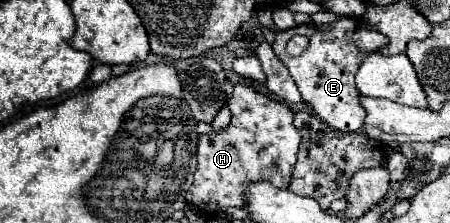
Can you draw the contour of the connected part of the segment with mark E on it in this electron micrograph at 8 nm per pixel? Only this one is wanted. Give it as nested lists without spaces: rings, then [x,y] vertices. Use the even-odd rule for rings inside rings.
[[[339,18],[337,22],[329,24],[301,24],[291,30],[277,32],[273,42],[275,54],[291,72],[303,100],[325,124],[341,132],[357,132],[363,126],[365,110],[361,110],[361,94],[355,86],[355,74],[361,62],[369,54],[379,52],[381,46],[385,46],[385,36],[377,34],[377,30],[369,30],[363,18]],[[297,34],[309,38],[309,48],[301,56],[291,58],[285,52],[285,44]]]

